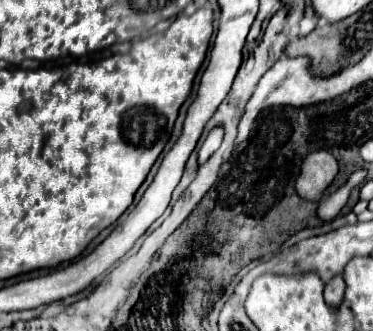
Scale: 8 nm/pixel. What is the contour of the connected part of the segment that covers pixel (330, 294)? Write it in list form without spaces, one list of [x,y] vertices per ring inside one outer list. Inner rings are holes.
[[[342,275],[334,277],[334,281],[330,281],[324,289],[324,301],[326,303],[342,303],[344,301],[344,289],[346,289],[346,285],[344,285]]]

